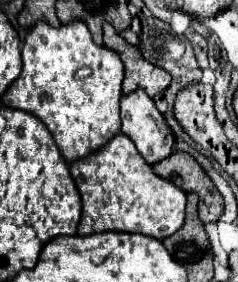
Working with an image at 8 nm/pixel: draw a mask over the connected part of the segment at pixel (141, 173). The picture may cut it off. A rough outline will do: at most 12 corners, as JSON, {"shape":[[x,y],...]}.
{"shape":[[117,133],[69,163],[79,235],[173,235],[185,193]]}

